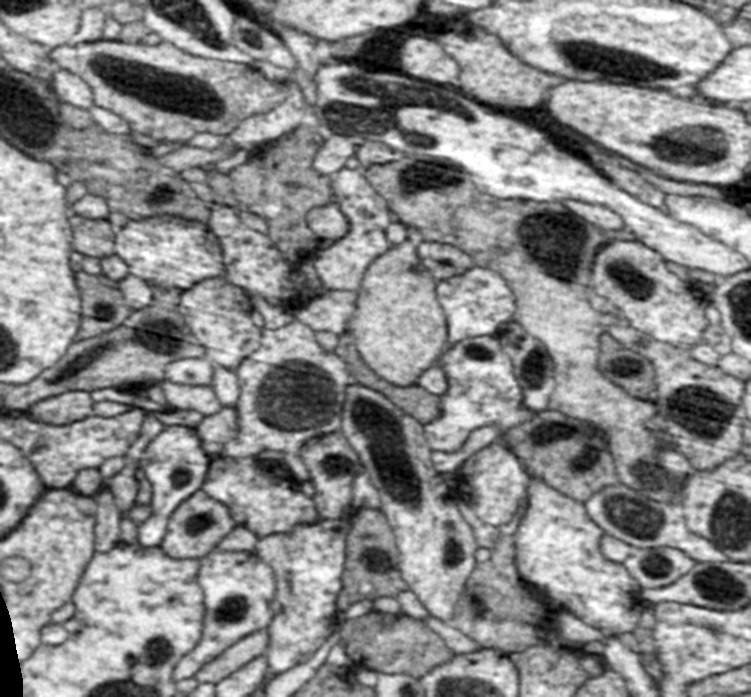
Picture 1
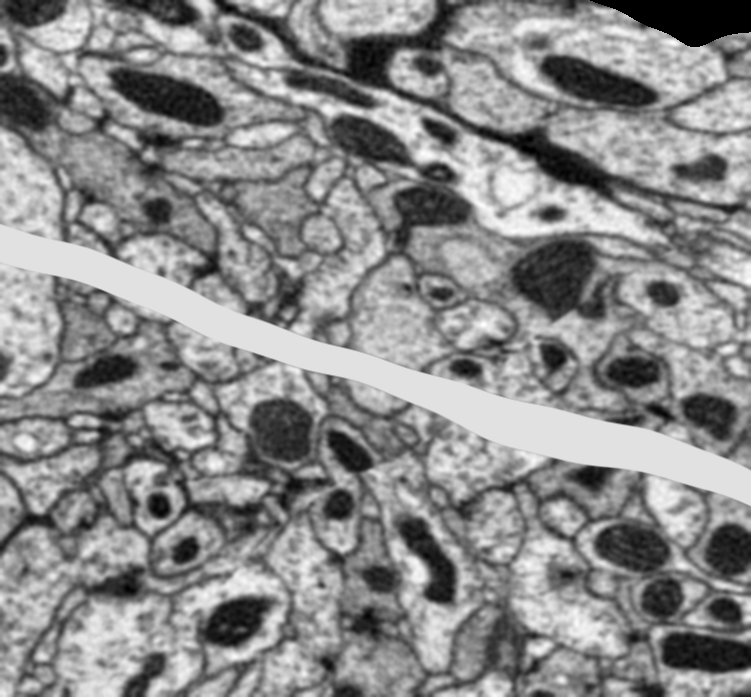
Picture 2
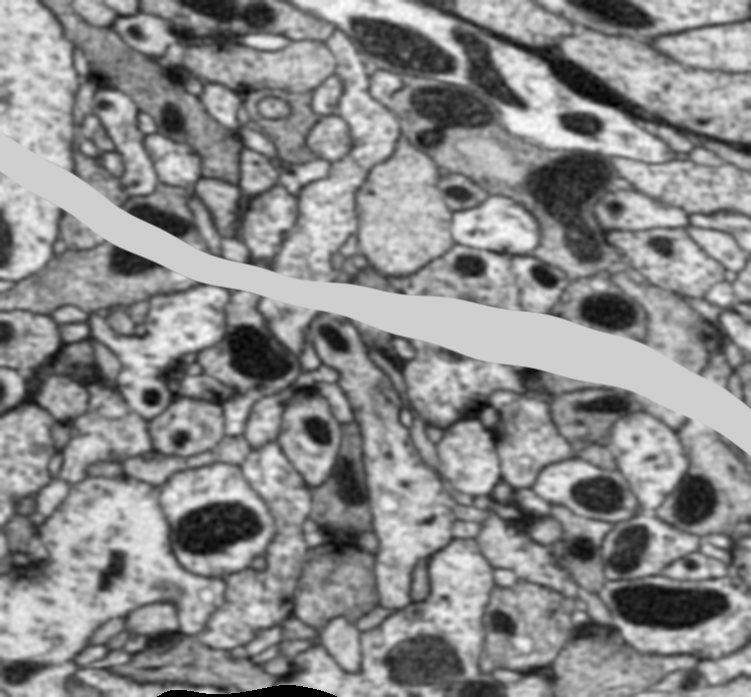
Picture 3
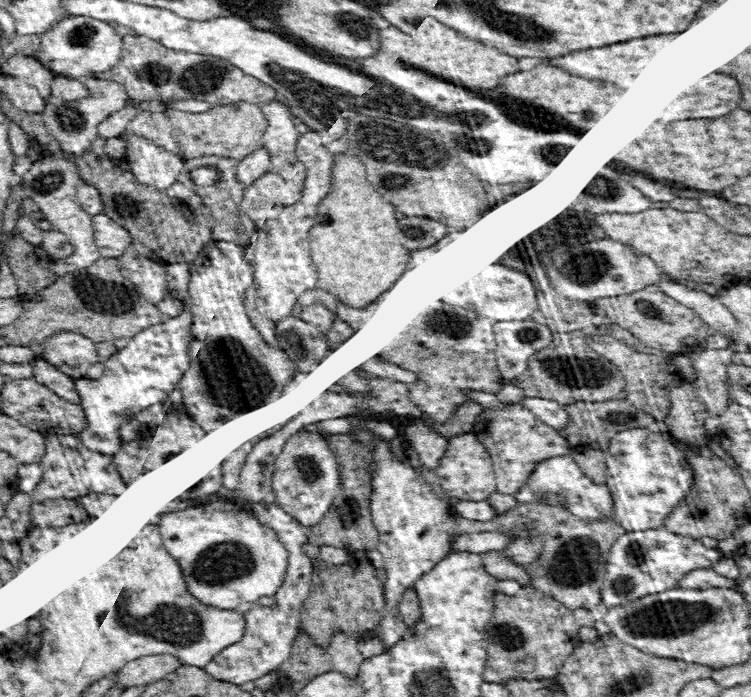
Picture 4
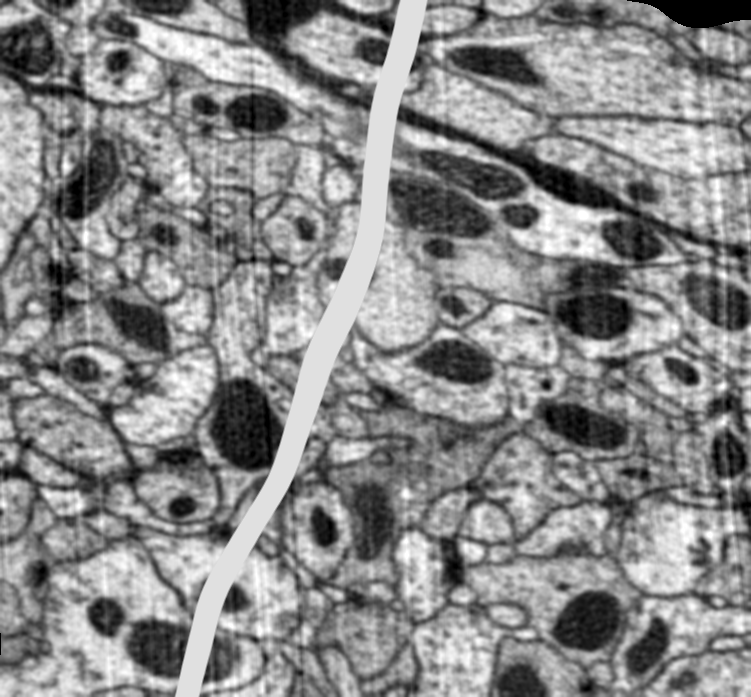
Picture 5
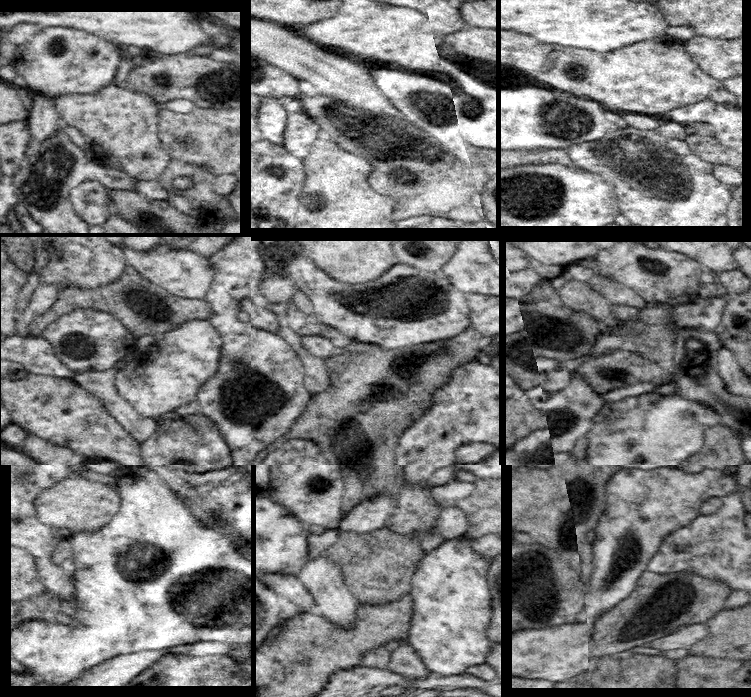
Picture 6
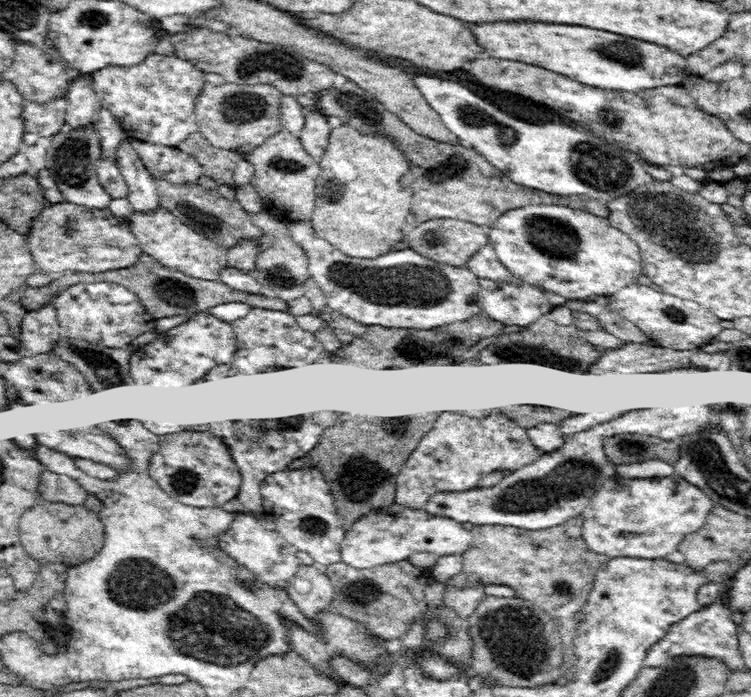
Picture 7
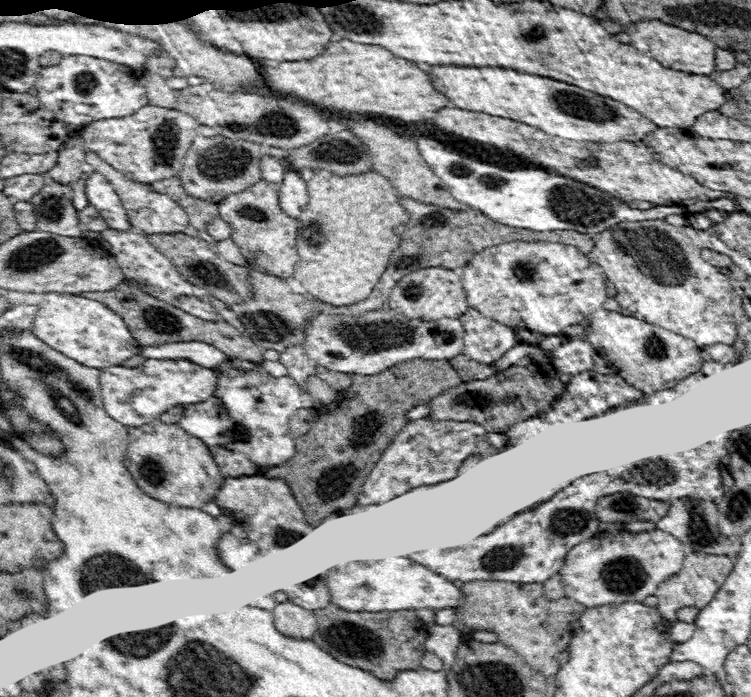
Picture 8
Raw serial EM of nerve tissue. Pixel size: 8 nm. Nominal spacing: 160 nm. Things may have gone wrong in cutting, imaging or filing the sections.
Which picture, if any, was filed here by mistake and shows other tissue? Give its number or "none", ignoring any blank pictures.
none

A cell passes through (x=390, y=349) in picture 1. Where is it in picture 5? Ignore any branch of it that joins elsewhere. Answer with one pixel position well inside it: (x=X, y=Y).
(x=392, y=300)

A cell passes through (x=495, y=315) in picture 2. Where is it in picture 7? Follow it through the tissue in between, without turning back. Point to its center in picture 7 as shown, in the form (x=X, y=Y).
(x=486, y=263)

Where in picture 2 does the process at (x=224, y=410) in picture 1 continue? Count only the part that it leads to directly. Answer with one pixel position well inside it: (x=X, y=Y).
(x=232, y=455)

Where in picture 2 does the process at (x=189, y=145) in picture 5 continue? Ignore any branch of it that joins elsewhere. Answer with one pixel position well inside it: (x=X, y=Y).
(x=230, y=163)

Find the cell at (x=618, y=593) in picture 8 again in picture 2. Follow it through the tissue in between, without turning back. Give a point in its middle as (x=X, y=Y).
(x=681, y=511)

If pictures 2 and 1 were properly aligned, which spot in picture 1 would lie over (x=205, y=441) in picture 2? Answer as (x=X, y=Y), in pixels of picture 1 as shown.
(x=221, y=407)

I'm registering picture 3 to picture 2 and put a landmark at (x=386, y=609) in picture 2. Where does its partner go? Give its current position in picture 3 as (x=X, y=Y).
(x=349, y=533)

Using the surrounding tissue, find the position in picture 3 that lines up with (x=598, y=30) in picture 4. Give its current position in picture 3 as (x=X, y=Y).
(x=655, y=7)

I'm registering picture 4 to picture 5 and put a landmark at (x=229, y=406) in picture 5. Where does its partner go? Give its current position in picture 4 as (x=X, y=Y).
(x=225, y=354)

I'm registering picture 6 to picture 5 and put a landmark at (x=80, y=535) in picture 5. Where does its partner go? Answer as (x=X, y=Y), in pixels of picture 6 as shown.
(x=94, y=497)

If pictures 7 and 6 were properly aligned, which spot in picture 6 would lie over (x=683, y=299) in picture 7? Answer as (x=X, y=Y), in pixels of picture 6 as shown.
(x=674, y=252)

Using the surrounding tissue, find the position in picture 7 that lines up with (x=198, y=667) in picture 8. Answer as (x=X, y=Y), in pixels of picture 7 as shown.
(x=221, y=620)

